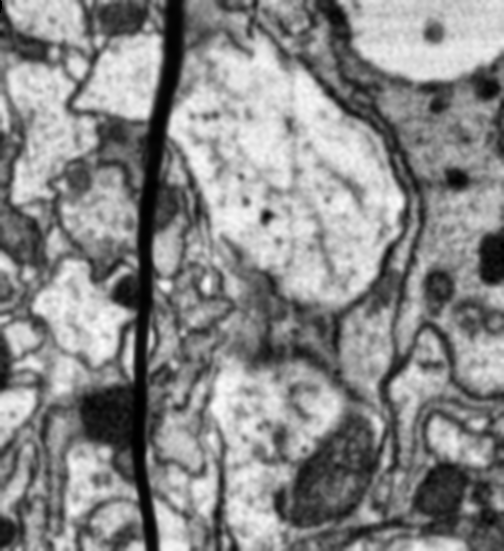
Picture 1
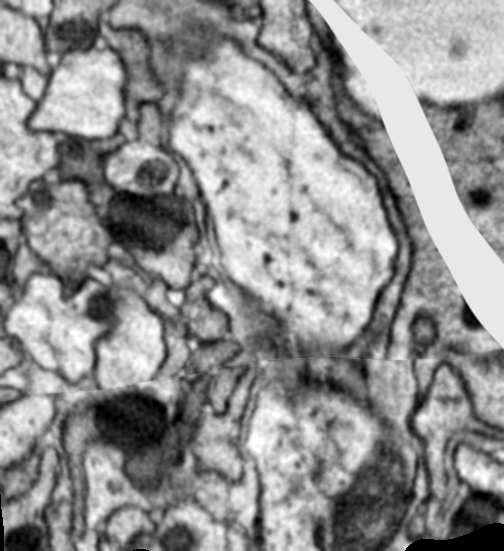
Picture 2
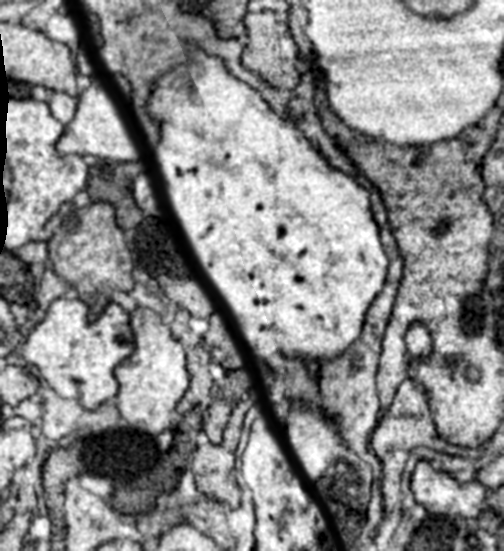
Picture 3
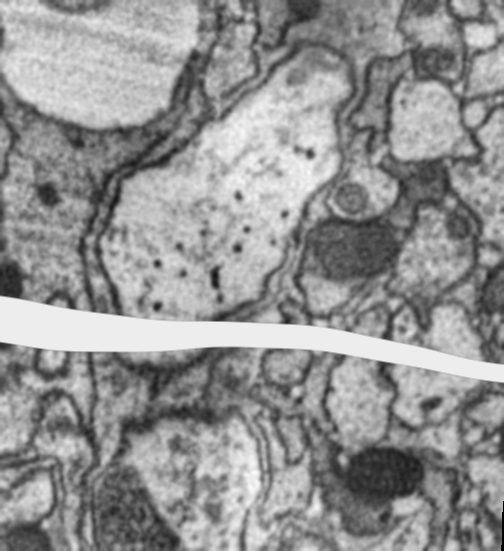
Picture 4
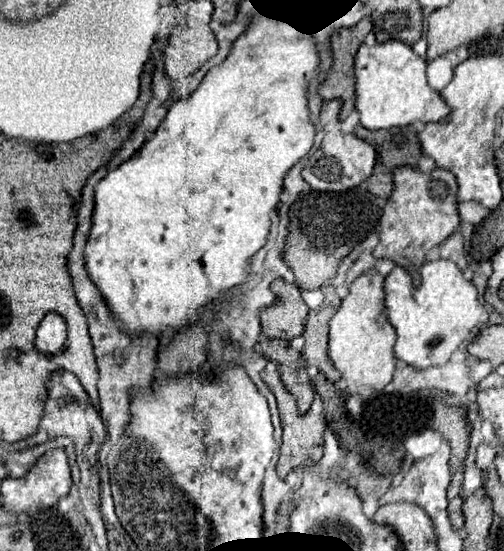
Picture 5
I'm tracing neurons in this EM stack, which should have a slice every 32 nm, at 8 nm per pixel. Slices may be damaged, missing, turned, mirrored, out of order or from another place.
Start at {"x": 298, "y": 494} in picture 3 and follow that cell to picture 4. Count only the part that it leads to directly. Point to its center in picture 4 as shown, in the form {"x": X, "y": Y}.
{"x": 169, "y": 514}

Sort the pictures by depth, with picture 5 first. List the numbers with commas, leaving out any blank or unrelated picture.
5, 4, 3, 2, 1

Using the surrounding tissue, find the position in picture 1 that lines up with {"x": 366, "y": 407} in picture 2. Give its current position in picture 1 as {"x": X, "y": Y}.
{"x": 335, "y": 371}

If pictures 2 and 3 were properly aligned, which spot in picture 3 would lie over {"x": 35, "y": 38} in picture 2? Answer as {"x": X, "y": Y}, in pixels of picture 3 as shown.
{"x": 65, "y": 61}

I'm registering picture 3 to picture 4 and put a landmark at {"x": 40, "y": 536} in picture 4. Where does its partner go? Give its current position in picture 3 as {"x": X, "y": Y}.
{"x": 423, "y": 523}

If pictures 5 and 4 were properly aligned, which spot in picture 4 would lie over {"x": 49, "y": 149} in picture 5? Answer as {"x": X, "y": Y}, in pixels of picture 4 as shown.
{"x": 78, "y": 135}

